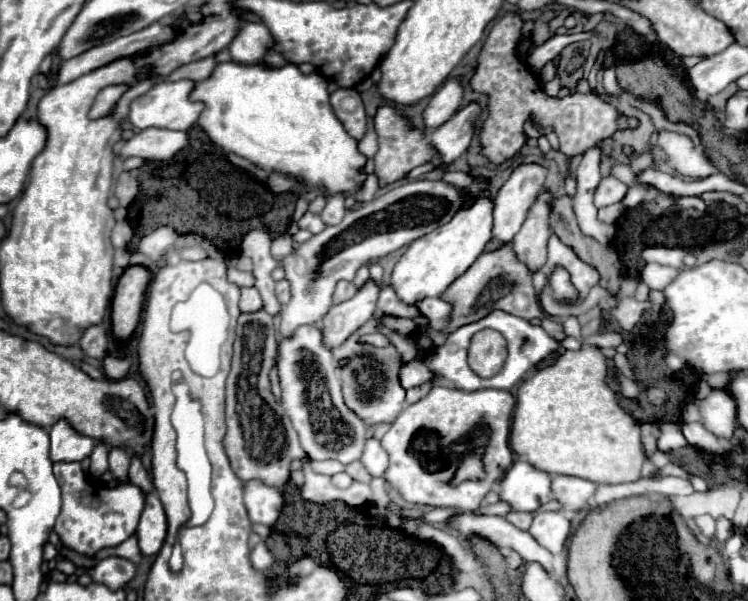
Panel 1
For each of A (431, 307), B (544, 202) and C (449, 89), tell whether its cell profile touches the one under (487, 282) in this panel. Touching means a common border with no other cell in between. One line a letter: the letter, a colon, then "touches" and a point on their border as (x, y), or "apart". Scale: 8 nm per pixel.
A: touches (450, 311)
B: touches (519, 260)
C: apart

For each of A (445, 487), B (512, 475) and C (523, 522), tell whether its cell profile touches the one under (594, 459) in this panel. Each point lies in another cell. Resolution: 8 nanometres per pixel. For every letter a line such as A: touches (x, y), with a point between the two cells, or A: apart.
A: touches (510, 425)
B: touches (533, 466)
C: apart

